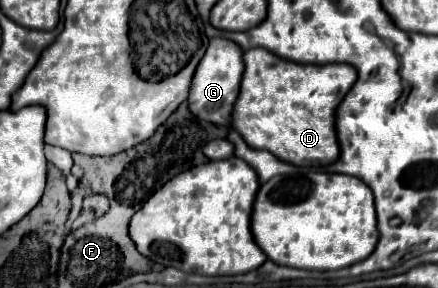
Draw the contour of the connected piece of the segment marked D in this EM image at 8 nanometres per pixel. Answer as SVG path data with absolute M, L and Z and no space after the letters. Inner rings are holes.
M247 49L243 55L245 73L235 101L233 123L247 145L265 149L299 167L321 167L339 159L335 131L337 107L357 81L357 69L347 63L301 65L273 55L267 49Z

